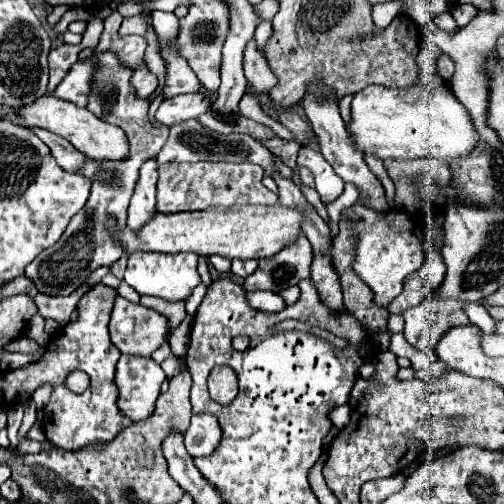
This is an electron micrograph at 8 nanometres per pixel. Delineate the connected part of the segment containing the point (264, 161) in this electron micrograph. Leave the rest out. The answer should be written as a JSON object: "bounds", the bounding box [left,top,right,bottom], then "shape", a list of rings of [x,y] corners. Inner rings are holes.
{"bounds":[157,119,277,177],"shape":[[[189,119],[183,123],[177,123],[169,129],[169,139],[167,145],[163,147],[163,151],[157,155],[157,163],[165,165],[165,163],[195,163],[201,159],[215,159],[215,161],[237,161],[237,159],[253,159],[255,163],[259,163],[265,169],[265,175],[271,177],[277,171],[277,163],[275,163],[275,155],[261,145],[257,139],[253,139],[251,135],[243,135],[243,133],[231,133],[231,135],[217,135],[211,133],[211,129],[203,127],[197,123],[197,119]]]}

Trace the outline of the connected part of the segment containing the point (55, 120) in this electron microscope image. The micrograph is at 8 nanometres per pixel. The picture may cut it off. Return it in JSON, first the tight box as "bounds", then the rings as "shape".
{"bounds":[19,95,127,161],"shape":[[[43,95],[35,103],[19,107],[19,119],[27,127],[39,127],[39,129],[47,129],[47,131],[51,131],[55,135],[61,135],[63,139],[73,143],[79,151],[83,151],[93,161],[125,159],[127,157],[127,137],[125,137],[125,133],[119,127],[95,117],[85,107],[81,109],[75,103],[67,103],[63,99],[55,99],[53,95]]]}

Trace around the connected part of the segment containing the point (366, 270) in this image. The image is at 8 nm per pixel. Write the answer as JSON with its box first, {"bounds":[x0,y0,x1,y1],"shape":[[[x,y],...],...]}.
{"bounds":[343,205,425,307],"shape":[[[353,205],[343,213],[355,221],[353,229],[357,231],[357,259],[353,269],[373,289],[375,301],[387,307],[403,291],[403,283],[409,273],[415,273],[425,263],[425,241],[415,233],[414,227],[414,222],[420,217],[397,209],[379,213],[359,205]]]}

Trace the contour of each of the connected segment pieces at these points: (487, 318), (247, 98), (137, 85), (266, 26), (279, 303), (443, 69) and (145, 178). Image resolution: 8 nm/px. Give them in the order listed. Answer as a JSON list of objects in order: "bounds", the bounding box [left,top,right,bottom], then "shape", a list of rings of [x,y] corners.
[{"bounds":[465,301,495,333],"shape":[[[479,301],[467,303],[467,305],[465,305],[465,313],[467,313],[467,317],[469,317],[471,323],[475,323],[477,327],[481,327],[481,329],[487,331],[487,333],[495,333],[493,317],[487,313],[487,309],[483,307],[483,303],[479,303]]]},{"bounds":[239,89,295,140],"shape":[[[249,89],[245,90],[245,93],[239,103],[239,112],[240,115],[249,117],[258,123],[263,123],[263,125],[267,125],[267,127],[273,129],[275,134],[280,138],[286,140],[295,140],[294,135],[286,130],[281,123],[263,112],[261,105],[258,102],[257,95]]]},{"bounds":[131,65,157,99],"shape":[[[143,65],[143,67],[139,67],[139,71],[133,71],[131,87],[133,87],[137,99],[147,99],[157,89],[157,79]]]},{"bounds":[255,21,273,51],"shape":[[[271,21],[259,23],[259,27],[257,27],[257,31],[255,31],[255,43],[257,43],[257,49],[259,49],[259,51],[265,51],[271,35],[273,35],[273,25],[271,25]]]},{"bounds":[247,293,285,313],"shape":[[[247,293],[247,299],[251,299],[251,307],[257,307],[259,311],[269,311],[269,313],[277,313],[281,309],[285,309],[285,301],[281,295],[277,293]]]},{"bounds":[437,55,453,79],"shape":[[[441,55],[439,57],[439,61],[437,61],[437,69],[439,69],[439,73],[443,75],[443,79],[451,79],[451,75],[453,75],[453,61],[449,59],[449,55]]]},{"bounds":[127,159,157,231],"shape":[[[149,159],[139,171],[139,181],[137,181],[135,193],[131,197],[129,219],[127,219],[127,227],[131,231],[141,231],[145,227],[145,223],[149,223],[155,217],[155,213],[157,213],[155,183],[157,183],[157,163],[155,163],[155,159]]]}]

